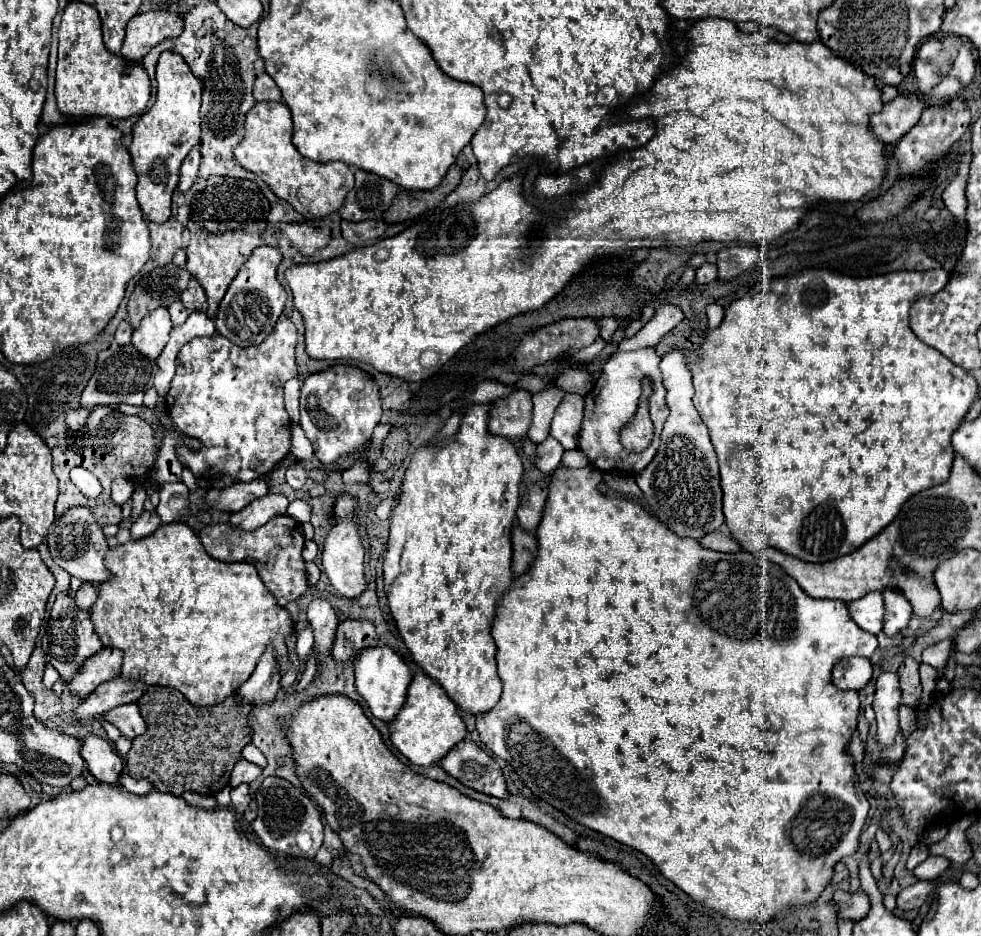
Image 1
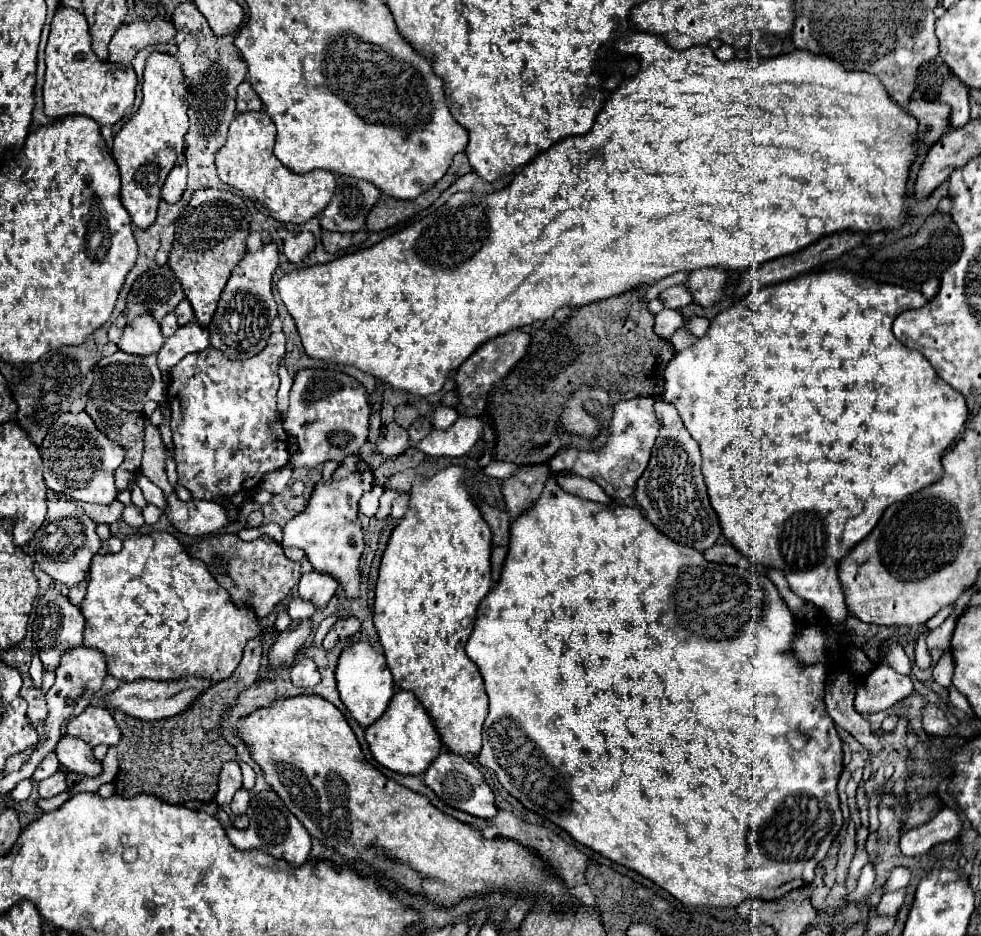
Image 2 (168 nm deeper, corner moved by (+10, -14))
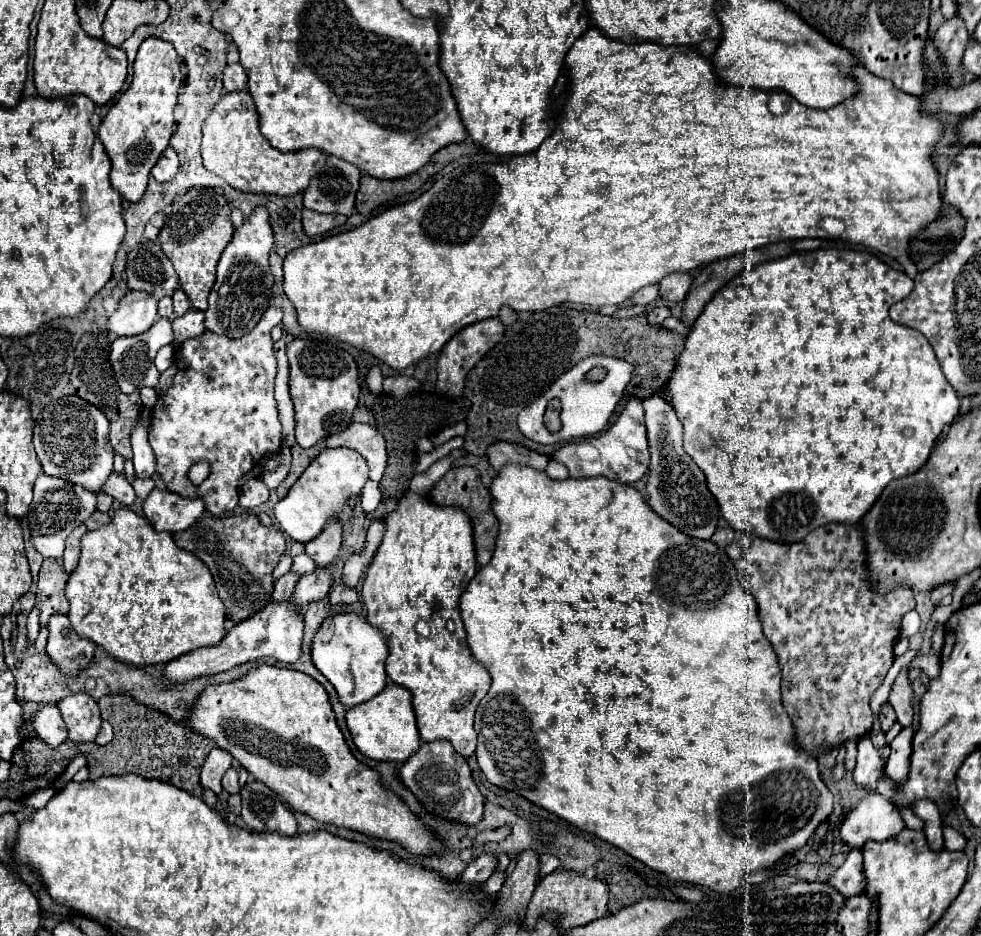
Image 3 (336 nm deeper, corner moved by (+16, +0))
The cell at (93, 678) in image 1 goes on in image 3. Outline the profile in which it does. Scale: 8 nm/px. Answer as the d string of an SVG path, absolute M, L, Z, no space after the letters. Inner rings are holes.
M52 614L48 620L48 632L46 650L52 662L56 662L64 674L78 676L94 656L92 640L76 634L68 614Z

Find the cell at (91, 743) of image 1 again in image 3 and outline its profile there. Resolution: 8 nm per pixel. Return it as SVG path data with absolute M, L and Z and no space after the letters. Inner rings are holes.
M44 706L32 716L32 728L36 736L40 736L50 748L60 746L68 738L68 730L60 716L58 706Z

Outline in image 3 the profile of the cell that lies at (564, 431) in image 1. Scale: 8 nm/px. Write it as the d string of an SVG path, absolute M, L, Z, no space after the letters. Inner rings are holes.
M502 466L490 484L490 498L500 524L494 556L488 566L476 572L460 596L468 646L492 676L492 688L478 704L474 720L478 734L476 758L486 780L516 792L580 830L596 834L676 882L706 886L720 894L736 890L746 872L770 868L788 852L802 848L816 828L828 820L832 792L820 778L818 760L794 744L794 726L780 702L778 658L762 634L758 606L740 584L728 554L710 540L682 534L660 518L636 488L604 476L552 480L546 472L528 466ZM730 794L732 808L724 808ZM736 818L740 818L738 826L732 824Z

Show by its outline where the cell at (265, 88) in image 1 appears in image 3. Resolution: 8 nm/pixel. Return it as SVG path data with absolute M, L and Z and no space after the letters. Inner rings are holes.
M238 62L226 66L226 70L224 70L224 88L226 88L226 92L246 90L246 80L248 80L246 72Z

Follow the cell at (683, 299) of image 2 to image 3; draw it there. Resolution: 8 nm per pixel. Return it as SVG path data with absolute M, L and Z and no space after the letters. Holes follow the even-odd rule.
M652 284L652 286L644 286L640 288L640 292L632 294L630 298L624 300L624 304L618 304L620 308L622 306L636 306L636 304L642 304L642 306L648 306L648 304L654 304L658 300L658 286Z

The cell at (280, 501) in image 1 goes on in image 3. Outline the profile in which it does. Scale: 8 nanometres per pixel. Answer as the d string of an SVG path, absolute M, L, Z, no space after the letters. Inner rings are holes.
M258 478L246 480L240 488L240 506L242 508L256 508L268 500L268 494L270 494L270 490L262 480L258 480Z

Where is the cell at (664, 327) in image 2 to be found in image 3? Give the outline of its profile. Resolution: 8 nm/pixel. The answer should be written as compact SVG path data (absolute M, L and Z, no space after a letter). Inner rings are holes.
M660 306L660 308L652 308L646 318L648 318L648 324L650 326L660 326L664 322L664 318L670 316L670 310L666 306Z

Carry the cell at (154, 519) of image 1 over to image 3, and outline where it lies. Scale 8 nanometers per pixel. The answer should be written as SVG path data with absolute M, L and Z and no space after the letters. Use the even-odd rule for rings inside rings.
M112 472L108 476L108 482L104 482L102 492L106 492L108 496L112 496L114 500L118 500L122 506L130 506L136 500L132 484L126 480L124 474L116 474L116 472Z

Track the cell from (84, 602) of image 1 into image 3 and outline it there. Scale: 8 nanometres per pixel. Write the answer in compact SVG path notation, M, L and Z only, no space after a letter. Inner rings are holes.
M80 524L76 526L76 530L72 530L72 534L68 536L68 542L66 542L66 550L64 550L64 568L66 572L72 572L78 564L78 558L80 558L80 538L82 534L86 532L86 526Z

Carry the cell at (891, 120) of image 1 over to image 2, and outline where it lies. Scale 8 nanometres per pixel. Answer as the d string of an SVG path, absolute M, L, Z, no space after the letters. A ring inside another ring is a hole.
M924 98L912 100L906 110L910 112L910 116L914 116L918 120L918 130L916 130L916 138L918 138L918 148L922 144L932 146L944 132L946 132L946 122L948 122L948 114L950 114L950 106L942 104L942 102L928 102Z

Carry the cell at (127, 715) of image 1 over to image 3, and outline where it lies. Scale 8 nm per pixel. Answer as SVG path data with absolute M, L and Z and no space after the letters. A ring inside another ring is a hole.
M72 694L56 704L68 728L68 738L74 742L94 742L102 718L98 704L88 694Z

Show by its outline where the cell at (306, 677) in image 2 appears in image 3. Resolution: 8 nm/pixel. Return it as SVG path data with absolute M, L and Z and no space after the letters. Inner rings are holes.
M290 600L272 602L260 614L256 614L254 618L248 618L248 620L236 624L232 630L228 630L218 646L198 648L194 652L188 652L188 654L168 662L164 674L172 682L184 682L184 680L194 678L194 676L226 672L226 670L230 670L234 666L240 666L240 664L244 664L248 660L256 660L256 658L262 658L262 656L272 656L278 662L292 664L292 662L296 662L300 658L302 630L304 630L304 614L302 614L302 610L296 610L296 606L292 606Z

